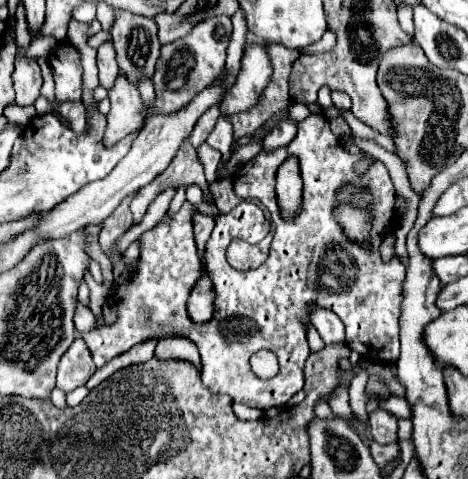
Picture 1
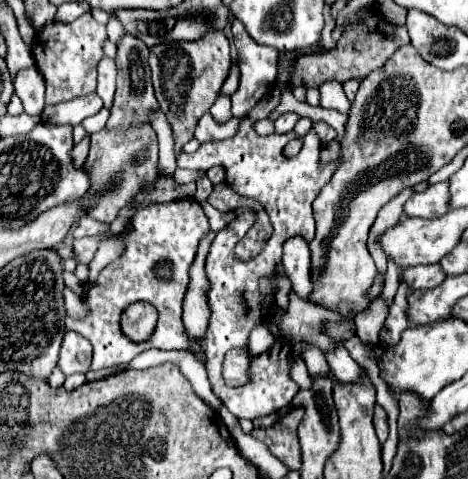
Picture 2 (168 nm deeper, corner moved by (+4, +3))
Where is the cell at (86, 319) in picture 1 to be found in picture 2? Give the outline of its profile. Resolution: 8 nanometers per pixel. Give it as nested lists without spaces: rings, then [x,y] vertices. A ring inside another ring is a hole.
[[[64,271],[64,281],[66,281],[66,287],[68,287],[68,289],[72,289],[80,299],[84,297],[86,287],[84,287],[84,283],[82,283],[74,273],[66,273],[66,271]]]

